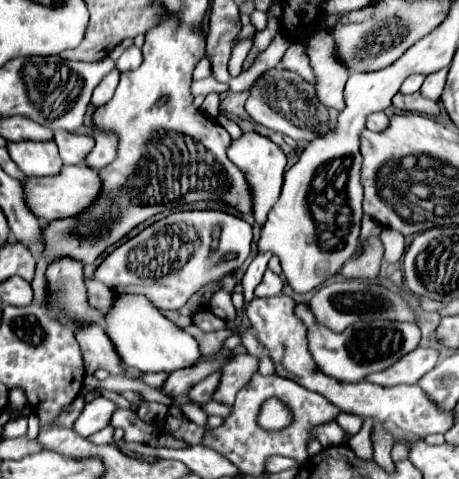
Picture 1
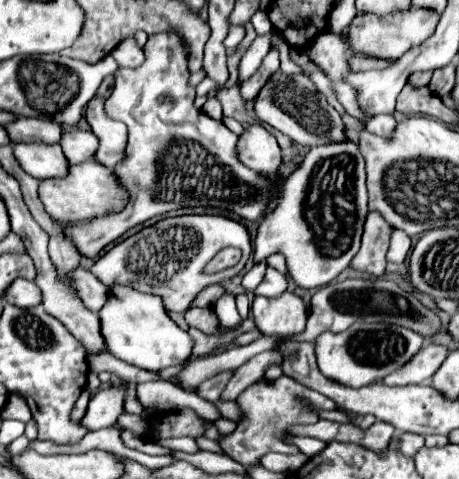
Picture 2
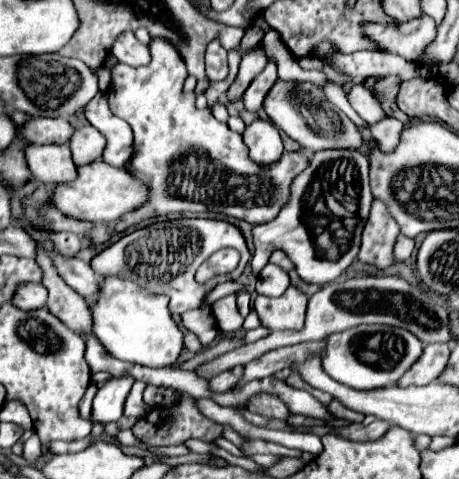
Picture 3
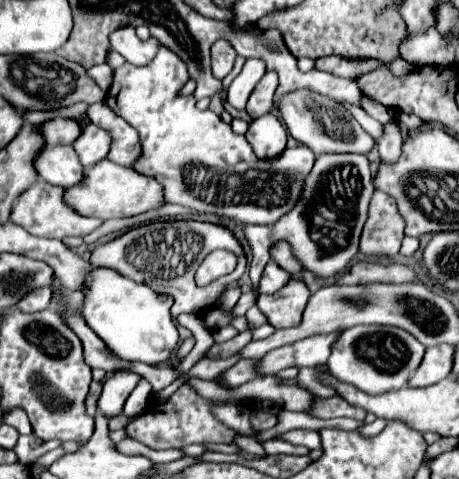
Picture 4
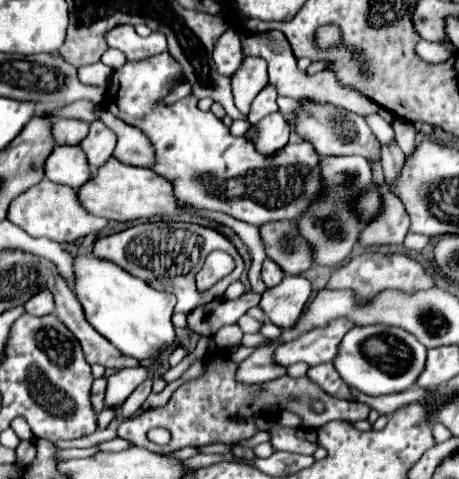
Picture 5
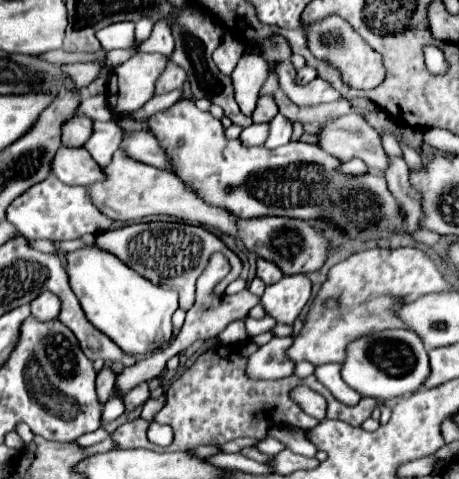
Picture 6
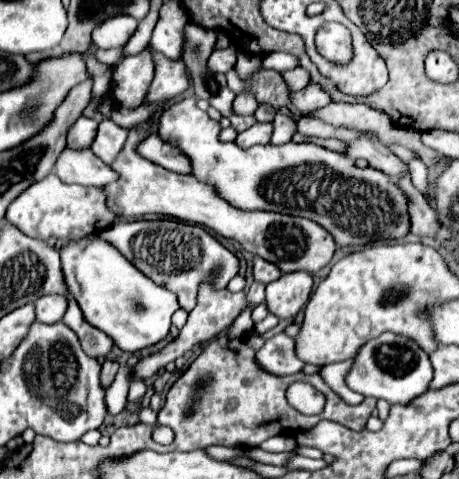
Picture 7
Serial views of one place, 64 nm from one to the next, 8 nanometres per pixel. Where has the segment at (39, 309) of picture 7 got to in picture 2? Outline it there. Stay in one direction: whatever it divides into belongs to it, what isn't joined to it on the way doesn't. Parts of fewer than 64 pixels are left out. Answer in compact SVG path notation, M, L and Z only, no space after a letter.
M24 278L16 280L16 284L12 284L12 288L8 288L8 292L4 294L4 298L10 304L18 306L18 308L32 308L32 306L42 304L42 292L40 292L40 288L34 282L24 280Z

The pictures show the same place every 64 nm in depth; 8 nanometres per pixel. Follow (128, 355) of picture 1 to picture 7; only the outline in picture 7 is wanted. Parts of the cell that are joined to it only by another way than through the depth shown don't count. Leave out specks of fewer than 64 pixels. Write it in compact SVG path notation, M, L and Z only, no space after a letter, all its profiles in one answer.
M92 236L68 240L60 248L64 284L78 302L84 320L108 334L124 352L140 352L160 342L170 332L170 316L180 308L176 294L154 284L130 264L110 242Z

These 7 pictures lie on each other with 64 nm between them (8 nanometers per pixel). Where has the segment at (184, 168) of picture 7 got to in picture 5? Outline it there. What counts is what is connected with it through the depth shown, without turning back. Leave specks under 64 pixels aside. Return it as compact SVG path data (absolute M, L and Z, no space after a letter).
M100 110L100 120L110 124L110 128L118 136L118 144L114 150L116 158L124 160L124 164L136 164L136 166L152 166L154 164L154 146L142 130L122 122L108 110Z

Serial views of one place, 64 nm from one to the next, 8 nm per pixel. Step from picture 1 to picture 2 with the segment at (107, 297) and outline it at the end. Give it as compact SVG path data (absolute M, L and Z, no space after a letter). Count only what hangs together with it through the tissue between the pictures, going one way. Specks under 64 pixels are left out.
M82 266L70 272L68 280L74 286L74 290L78 292L78 296L84 300L84 304L88 304L88 308L92 308L92 312L98 314L98 310L102 308L106 300L106 286L100 280L96 280L96 276L92 276L90 270Z

